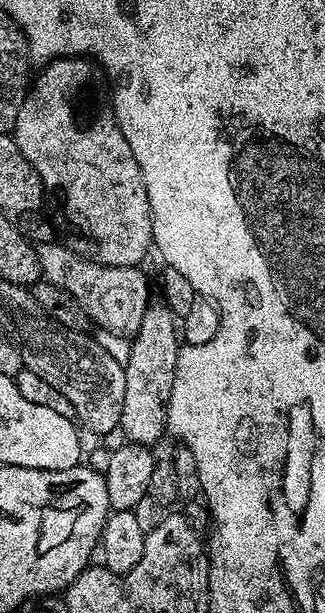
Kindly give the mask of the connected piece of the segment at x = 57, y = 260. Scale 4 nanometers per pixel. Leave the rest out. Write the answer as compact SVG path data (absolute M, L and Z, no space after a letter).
M58 240L55 241L47 241L43 246L41 244L38 246L39 271L42 280L61 287L61 291L77 299L77 303L94 324L96 321L99 329L109 331L118 337L128 339L134 337L152 300L151 289L147 286L147 277L142 273L142 268L133 265L129 267L102 265L77 255L66 245Z

